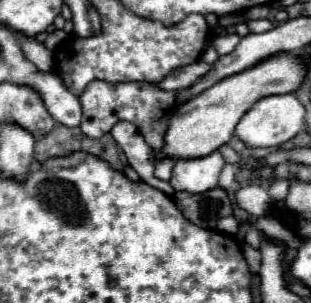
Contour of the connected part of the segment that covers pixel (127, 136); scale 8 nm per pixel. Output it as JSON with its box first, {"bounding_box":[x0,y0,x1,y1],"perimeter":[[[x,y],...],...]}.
{"bounding_box":[110,122,174,196],"perimeter":[[[118,122],[112,128],[110,134],[118,142],[118,146],[124,150],[124,154],[128,158],[128,164],[140,174],[140,178],[146,184],[150,184],[150,186],[166,192],[168,196],[174,194],[174,188],[168,182],[158,180],[154,176],[154,168],[156,168],[156,162],[158,162],[156,152],[144,142],[142,134],[138,132],[138,128],[134,124],[130,124],[130,122]]]}

